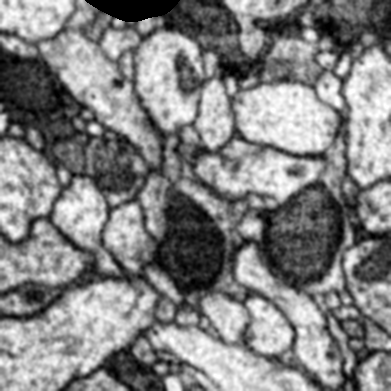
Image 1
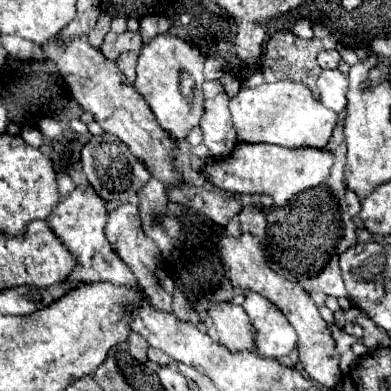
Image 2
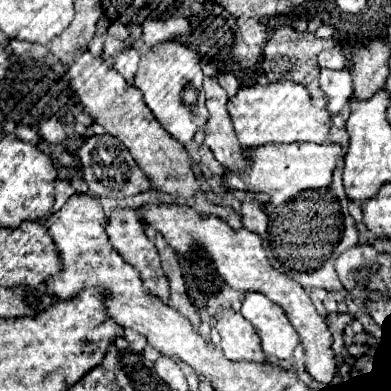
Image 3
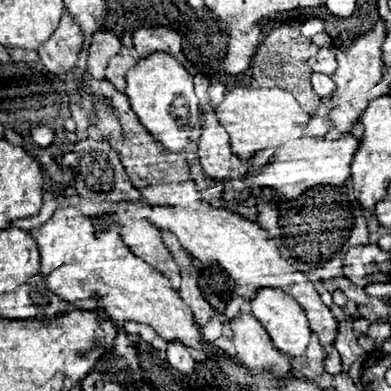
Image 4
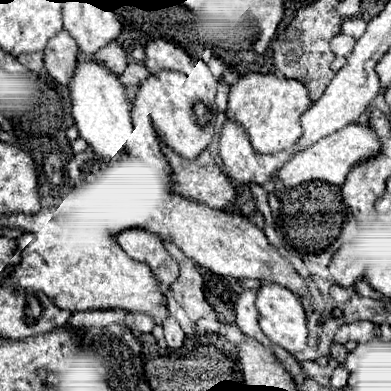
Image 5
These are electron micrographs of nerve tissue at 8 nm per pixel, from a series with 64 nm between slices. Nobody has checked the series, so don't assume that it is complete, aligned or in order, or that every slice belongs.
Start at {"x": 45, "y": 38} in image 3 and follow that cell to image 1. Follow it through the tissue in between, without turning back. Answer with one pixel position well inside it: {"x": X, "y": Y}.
{"x": 33, "y": 1}

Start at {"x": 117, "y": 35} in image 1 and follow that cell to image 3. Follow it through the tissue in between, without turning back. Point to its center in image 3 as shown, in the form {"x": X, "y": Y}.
{"x": 112, "y": 47}

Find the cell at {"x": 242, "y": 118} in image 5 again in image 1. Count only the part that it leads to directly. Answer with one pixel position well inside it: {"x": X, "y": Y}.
{"x": 285, "y": 115}

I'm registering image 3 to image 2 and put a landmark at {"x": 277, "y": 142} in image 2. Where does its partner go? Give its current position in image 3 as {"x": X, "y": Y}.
{"x": 277, "y": 142}

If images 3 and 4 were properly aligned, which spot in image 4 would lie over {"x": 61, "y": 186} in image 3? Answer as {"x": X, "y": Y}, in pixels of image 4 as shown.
{"x": 50, "y": 191}

